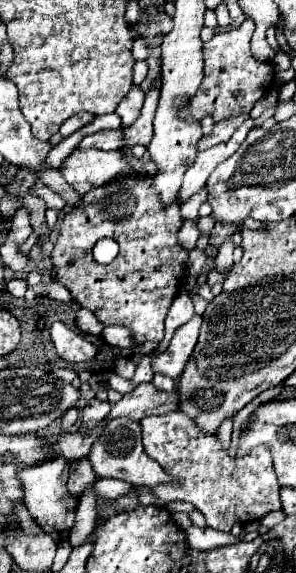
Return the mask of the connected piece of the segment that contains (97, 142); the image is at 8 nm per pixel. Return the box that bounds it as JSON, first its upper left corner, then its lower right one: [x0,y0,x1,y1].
[79,131,121,151]

